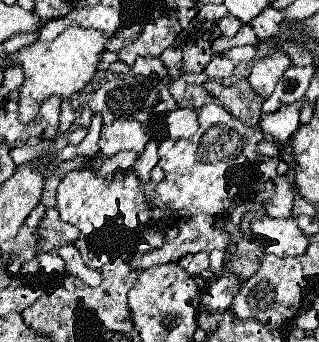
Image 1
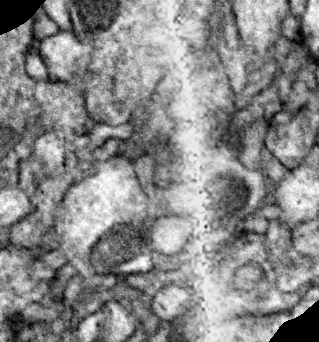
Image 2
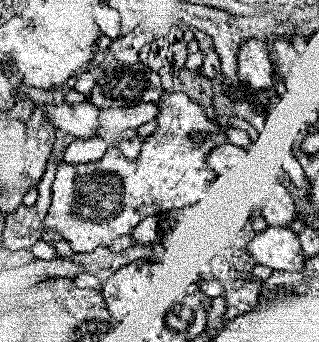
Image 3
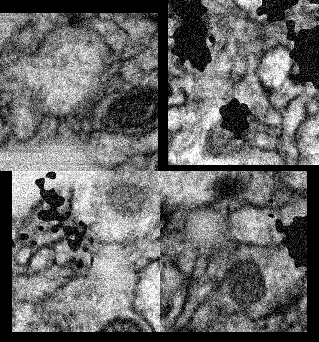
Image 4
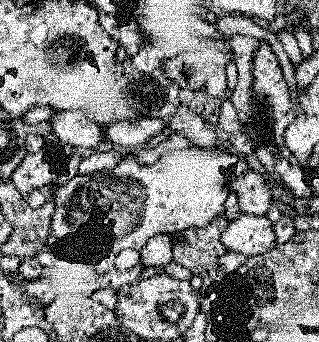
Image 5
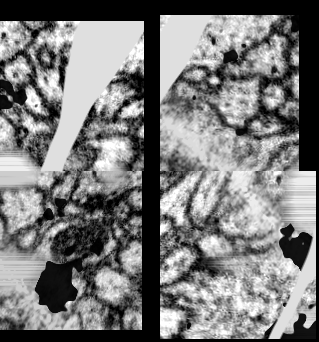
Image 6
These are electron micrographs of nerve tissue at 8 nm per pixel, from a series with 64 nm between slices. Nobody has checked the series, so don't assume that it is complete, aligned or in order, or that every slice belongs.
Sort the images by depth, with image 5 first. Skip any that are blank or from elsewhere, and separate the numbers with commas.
5, 3, 4, 1, 2, 6

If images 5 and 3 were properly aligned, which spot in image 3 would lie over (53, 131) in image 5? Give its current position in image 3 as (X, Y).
(33, 116)

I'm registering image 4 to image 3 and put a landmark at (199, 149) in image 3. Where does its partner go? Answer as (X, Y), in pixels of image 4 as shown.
(221, 153)

